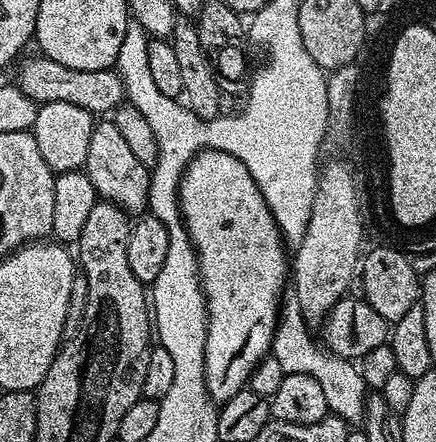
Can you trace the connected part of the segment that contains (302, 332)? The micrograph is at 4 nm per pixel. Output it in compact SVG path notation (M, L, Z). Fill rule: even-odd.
M286 295L279 309L277 333L273 336L271 354L277 359L279 366L283 366L285 372L308 374L310 378L315 378L315 382L319 382L319 387L327 398L330 413L336 414L350 426L360 425L365 418L367 395L360 367L354 361L342 360L341 357L330 354L319 344L317 348L309 332L312 332L311 325L303 318L296 295Z

